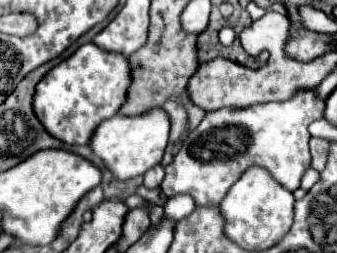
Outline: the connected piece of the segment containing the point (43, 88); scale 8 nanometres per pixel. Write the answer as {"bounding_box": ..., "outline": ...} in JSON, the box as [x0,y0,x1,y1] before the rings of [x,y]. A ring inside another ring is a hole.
{"bounding_box":[33,43,127,145],"outline":[[[85,43],[37,83],[33,95],[33,113],[45,131],[49,131],[49,135],[63,141],[65,145],[87,145],[97,125],[103,119],[113,117],[121,103],[125,103],[127,87],[127,57],[105,53],[93,43]]]}

